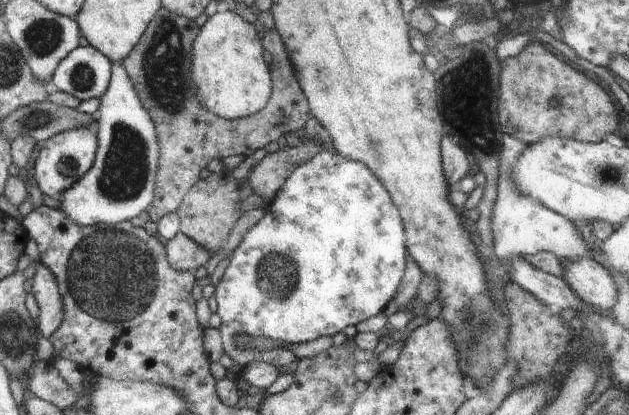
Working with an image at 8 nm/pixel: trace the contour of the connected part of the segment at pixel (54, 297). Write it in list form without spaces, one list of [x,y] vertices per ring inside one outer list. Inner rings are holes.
[[[34,238],[26,245],[26,253],[36,263],[36,273],[31,281],[31,290],[40,305],[39,328],[44,337],[51,338],[64,323],[65,303],[56,274],[42,263],[39,246]]]

